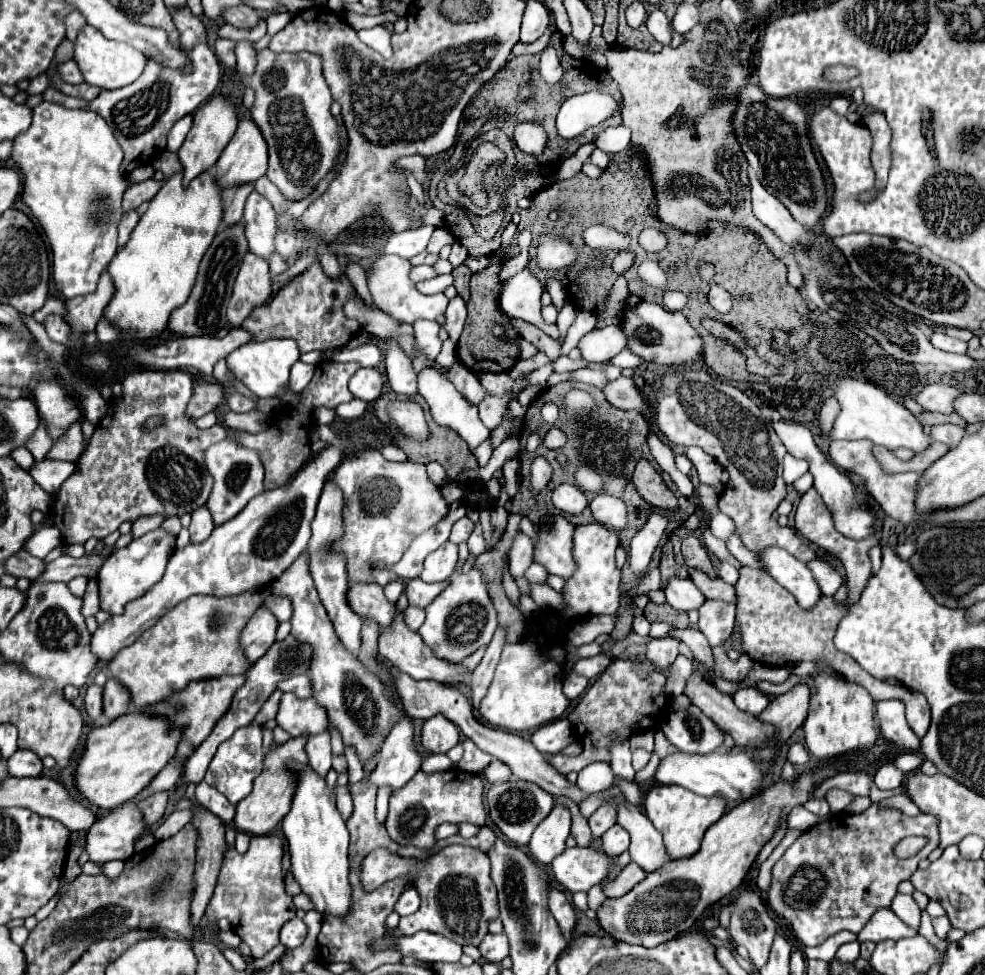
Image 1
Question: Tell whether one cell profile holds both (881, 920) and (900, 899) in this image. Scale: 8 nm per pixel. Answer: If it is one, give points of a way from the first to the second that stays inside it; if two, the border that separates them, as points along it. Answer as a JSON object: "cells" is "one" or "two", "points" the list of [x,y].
{"cells":"two","points":[[890,908],[903,922],[905,922],[905,924],[907,924],[907,926],[910,926],[911,928],[914,928],[914,931],[917,931]]}

